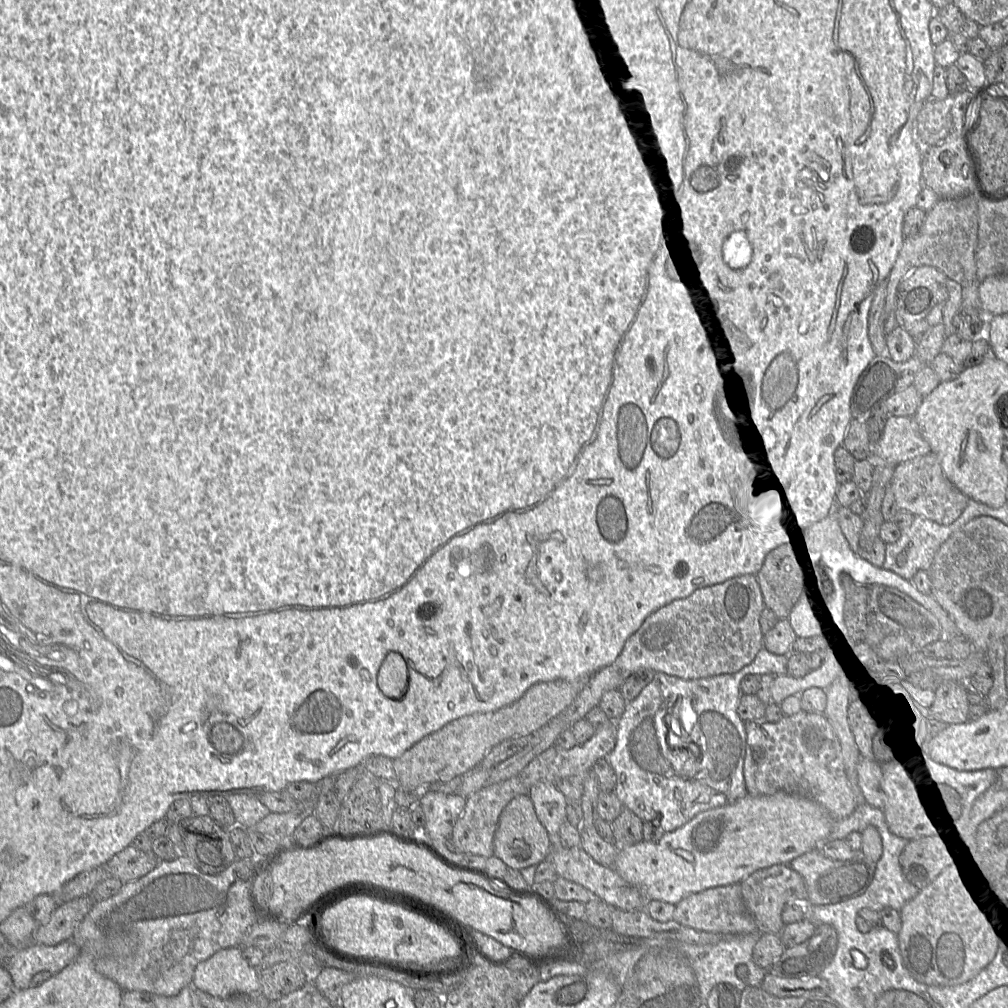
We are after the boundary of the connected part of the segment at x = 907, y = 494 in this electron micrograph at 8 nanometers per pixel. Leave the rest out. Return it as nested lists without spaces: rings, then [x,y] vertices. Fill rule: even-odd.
[[[933,452],[897,464],[890,486],[900,509],[944,525],[954,522],[970,499],[946,477],[939,458]]]

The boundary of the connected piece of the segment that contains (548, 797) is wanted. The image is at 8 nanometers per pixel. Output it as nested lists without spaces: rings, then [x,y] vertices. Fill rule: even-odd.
[[[539,781],[529,788],[529,797],[535,808],[536,815],[546,829],[550,848],[561,849],[559,837],[561,824],[566,821],[566,797],[554,783]]]

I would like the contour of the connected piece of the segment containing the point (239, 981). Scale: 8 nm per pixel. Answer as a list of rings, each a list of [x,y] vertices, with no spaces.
[[[241,947],[222,949],[197,964],[191,984],[219,998],[261,992],[259,971],[243,958]]]

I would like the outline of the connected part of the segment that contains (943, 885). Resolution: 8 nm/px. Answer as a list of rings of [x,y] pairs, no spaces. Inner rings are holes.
[[[957,855],[951,865],[921,889],[899,912],[902,928],[897,937],[905,967],[917,981],[936,986],[966,983],[984,969],[994,957],[999,931],[1005,926],[1007,918],[995,881],[976,876],[963,855]]]

